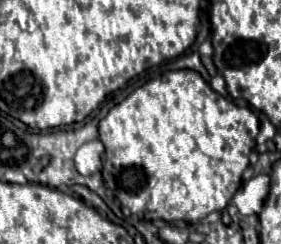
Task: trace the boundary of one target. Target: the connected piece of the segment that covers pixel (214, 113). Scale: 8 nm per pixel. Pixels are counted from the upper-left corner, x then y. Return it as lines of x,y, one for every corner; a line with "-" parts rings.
180,69
180,71
168,71
166,75
152,79
148,83
144,83
142,87
134,89
122,103
114,105
110,109
110,113
100,121
100,141
106,147
106,159
104,159
104,167
102,167
102,177
106,187
116,195
116,199
130,209
132,215
146,219
146,221
186,221
186,223
198,223
200,219
204,219
206,215
210,215
212,211
222,211
232,195
236,193
236,189
242,183
242,175
244,169
248,167
248,155
252,151
252,147
256,145
256,135
258,135
258,117
252,113
252,109
248,107
238,107
236,103
224,99
222,95
218,95
204,79
198,71
192,69

